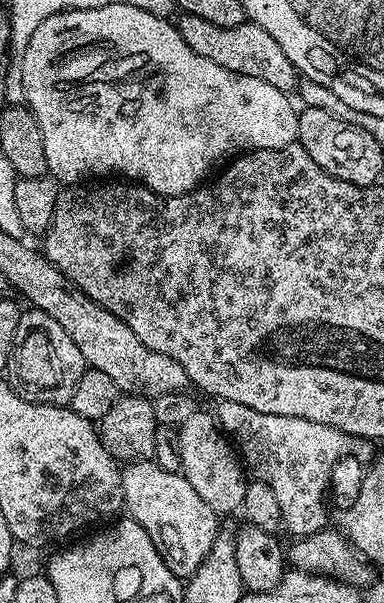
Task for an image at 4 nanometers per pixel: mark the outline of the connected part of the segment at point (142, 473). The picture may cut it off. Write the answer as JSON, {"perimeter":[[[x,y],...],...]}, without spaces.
{"perimeter":[[[154,458],[128,462],[121,474],[126,514],[149,533],[149,541],[153,541],[157,553],[173,574],[195,575],[209,549],[213,549],[213,541],[221,530],[220,516],[201,499],[182,473],[161,469]]]}

